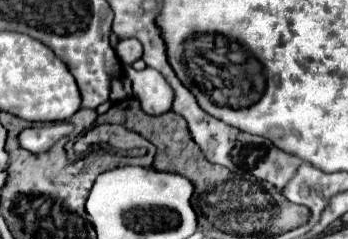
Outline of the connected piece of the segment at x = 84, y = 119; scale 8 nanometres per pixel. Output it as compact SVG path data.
M79 109L71 119L69 123L73 123L75 127L91 127L97 119L97 113L91 111L91 109Z

